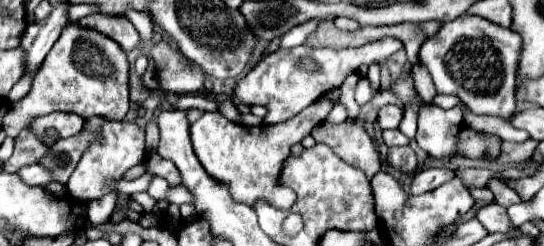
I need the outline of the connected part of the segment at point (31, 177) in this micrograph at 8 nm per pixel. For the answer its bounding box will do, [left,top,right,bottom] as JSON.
[17,164,51,186]

